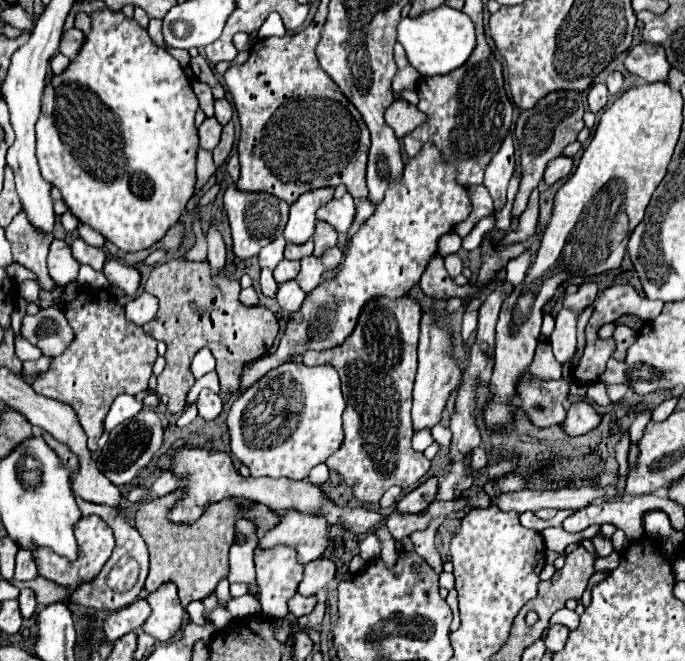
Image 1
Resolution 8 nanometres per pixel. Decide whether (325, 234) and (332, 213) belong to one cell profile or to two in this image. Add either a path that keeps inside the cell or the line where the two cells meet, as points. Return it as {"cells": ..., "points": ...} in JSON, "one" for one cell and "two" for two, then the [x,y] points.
{"cells":"two","points":[[319,221],[328,222],[328,224],[330,224],[330,226],[332,226],[332,228],[334,228],[334,230],[336,230],[336,232],[339,233]]}

